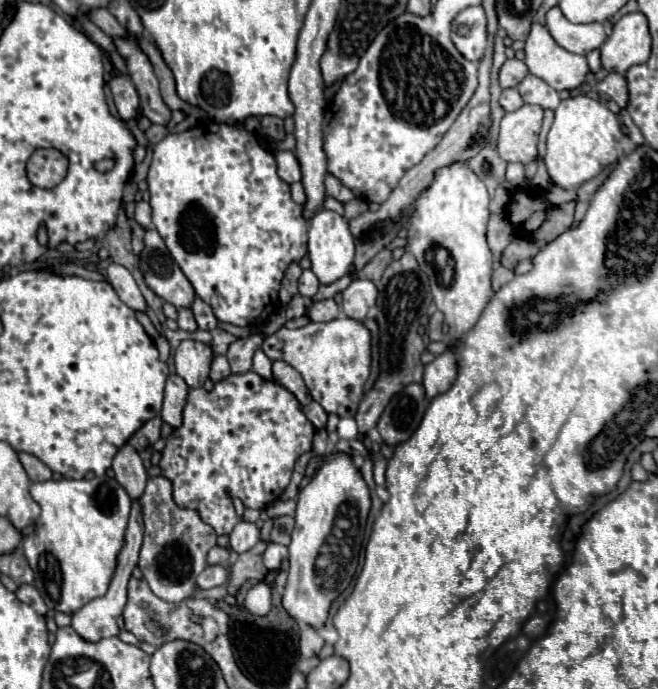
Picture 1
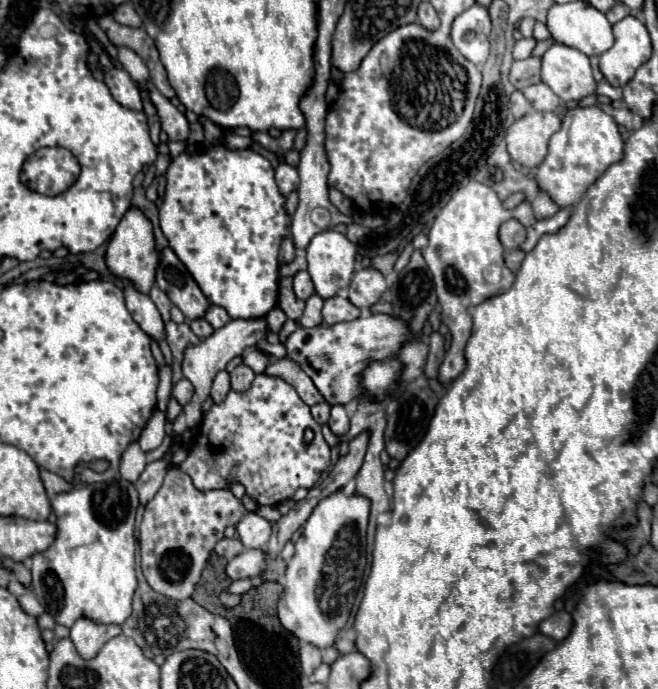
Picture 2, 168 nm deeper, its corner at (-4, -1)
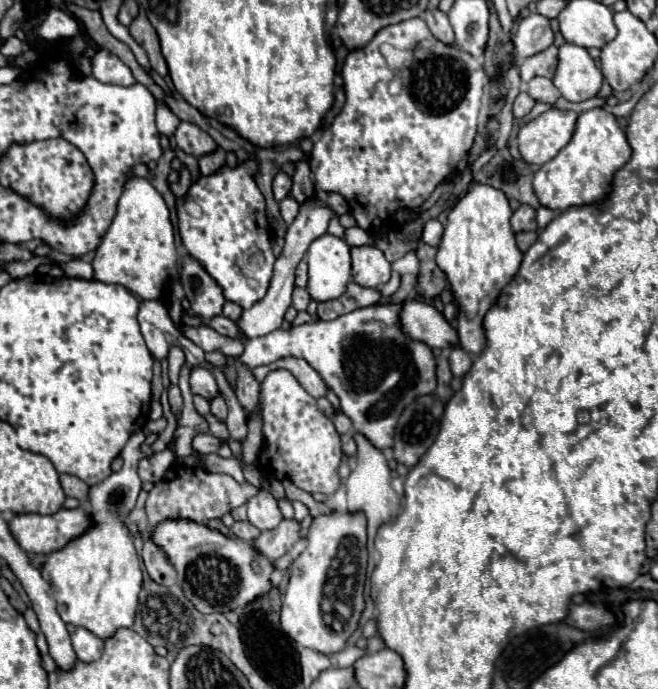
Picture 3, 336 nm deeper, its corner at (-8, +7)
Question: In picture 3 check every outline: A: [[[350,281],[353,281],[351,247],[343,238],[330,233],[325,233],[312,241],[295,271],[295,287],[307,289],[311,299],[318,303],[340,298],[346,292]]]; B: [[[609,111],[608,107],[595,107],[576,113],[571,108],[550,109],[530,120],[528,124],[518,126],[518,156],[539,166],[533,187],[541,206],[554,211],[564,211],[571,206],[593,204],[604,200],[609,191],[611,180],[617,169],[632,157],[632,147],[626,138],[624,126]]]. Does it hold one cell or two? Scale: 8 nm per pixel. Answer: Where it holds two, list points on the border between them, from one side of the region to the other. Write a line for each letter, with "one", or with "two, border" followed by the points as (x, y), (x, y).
A: two, border (304, 257), (307, 261), (307, 288)
B: two, border (578, 113), (568, 141), (539, 167)

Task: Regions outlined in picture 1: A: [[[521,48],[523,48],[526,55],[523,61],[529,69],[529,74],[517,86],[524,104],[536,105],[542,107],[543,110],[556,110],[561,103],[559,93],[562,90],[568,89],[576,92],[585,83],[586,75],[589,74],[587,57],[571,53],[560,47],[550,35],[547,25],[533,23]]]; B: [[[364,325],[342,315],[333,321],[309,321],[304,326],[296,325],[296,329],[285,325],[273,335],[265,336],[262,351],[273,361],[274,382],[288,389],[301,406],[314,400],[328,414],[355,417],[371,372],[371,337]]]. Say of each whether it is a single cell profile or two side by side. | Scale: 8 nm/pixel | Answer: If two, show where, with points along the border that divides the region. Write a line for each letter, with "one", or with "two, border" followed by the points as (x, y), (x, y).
A: two, border (529, 74), (539, 76), (559, 92)
B: two, border (273, 362), (275, 360), (287, 362), (302, 378), (308, 393), (313, 399)

